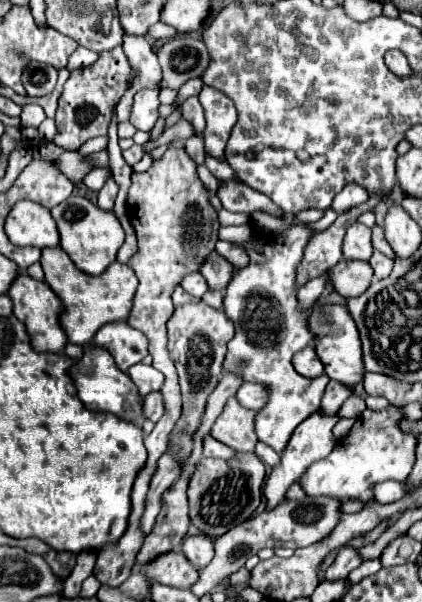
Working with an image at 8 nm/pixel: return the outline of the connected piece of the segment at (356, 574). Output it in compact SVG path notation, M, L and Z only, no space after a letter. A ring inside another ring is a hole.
M370 559L370 561L364 561L364 563L362 563L362 567L358 567L358 569L350 571L348 579L350 579L350 583L358 583L360 579L364 579L364 577L368 577L368 575L378 573L380 569L382 569L380 559Z

